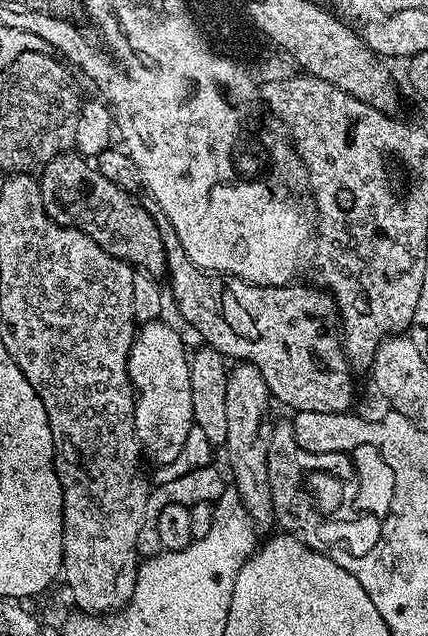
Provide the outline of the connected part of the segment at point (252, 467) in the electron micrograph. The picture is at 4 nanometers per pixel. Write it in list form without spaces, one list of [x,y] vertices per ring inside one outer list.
[[[236,362],[231,365],[226,382],[226,442],[223,451],[228,451],[228,464],[232,467],[234,491],[242,498],[244,508],[252,519],[257,533],[273,531],[270,482],[268,481],[268,447],[272,424],[268,420],[270,397],[268,387],[253,364]]]

